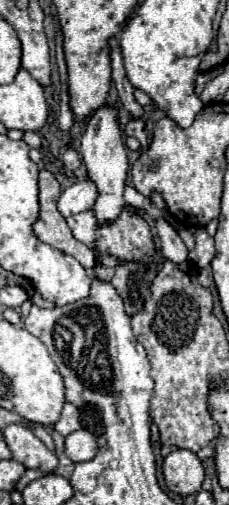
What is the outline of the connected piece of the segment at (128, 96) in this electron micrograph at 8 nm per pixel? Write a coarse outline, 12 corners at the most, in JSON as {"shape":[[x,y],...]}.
{"shape":[[112,38],[112,78],[122,106],[142,118],[144,108],[134,98],[118,42]]}

